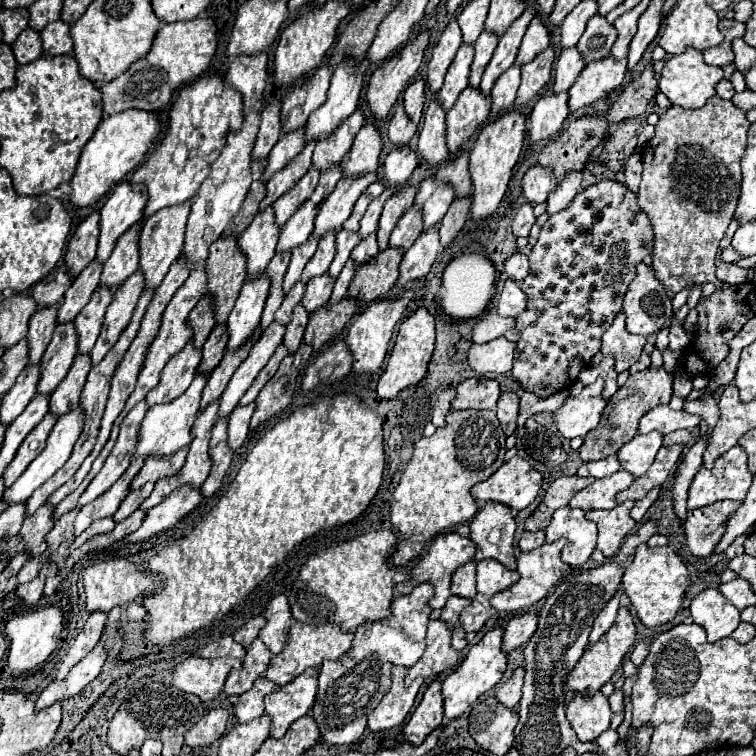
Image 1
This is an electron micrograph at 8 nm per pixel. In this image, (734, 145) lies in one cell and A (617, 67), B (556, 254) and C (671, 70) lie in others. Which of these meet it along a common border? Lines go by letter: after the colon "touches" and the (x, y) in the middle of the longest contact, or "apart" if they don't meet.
A: apart
B: touches (649, 220)
C: touches (696, 107)

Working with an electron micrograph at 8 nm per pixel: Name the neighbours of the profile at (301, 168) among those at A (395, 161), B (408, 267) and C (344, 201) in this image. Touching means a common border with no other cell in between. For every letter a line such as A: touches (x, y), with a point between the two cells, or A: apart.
A: apart
B: apart
C: apart

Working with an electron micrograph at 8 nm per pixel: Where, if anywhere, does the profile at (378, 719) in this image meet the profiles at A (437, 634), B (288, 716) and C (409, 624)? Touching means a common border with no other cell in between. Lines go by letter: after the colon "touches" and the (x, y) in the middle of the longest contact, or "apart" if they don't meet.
A: touches (413, 680)
B: apart
C: touches (386, 693)

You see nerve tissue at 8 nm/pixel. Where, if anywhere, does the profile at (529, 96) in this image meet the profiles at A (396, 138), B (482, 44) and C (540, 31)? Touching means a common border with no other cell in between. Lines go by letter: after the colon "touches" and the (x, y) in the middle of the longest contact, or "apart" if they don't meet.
A: apart
B: apart
C: touches (536, 55)

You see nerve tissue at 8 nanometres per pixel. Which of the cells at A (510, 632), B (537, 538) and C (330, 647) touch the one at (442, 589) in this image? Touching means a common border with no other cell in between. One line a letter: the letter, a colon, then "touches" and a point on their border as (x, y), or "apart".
A: apart
B: apart
C: apart

